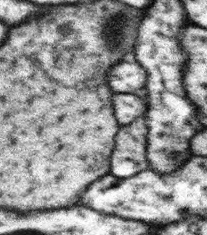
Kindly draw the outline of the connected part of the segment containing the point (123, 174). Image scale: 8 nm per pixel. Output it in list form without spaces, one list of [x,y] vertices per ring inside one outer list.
[[[146,114],[136,121],[121,126],[115,137],[115,146],[110,157],[110,175],[127,179],[139,171],[148,170]]]

